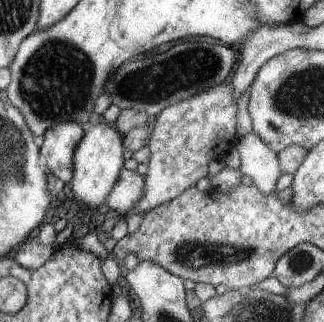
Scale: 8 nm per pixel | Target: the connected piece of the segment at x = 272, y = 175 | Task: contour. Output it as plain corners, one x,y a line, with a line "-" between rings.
252,131
237,139
237,151
240,153
243,175
251,177
253,185
265,195
276,191
276,183
282,174
278,154

